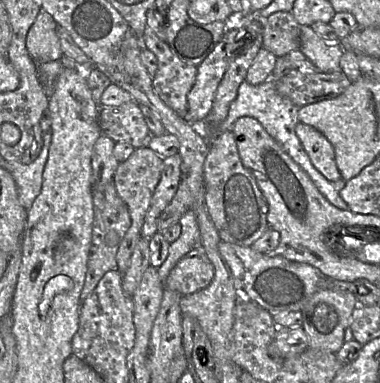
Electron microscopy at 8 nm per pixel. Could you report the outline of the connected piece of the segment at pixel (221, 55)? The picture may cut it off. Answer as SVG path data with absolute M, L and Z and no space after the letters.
M226 34L214 51L197 67L195 83L187 94L188 112L185 120L189 123L203 121L212 108L217 87L230 61L225 47Z

